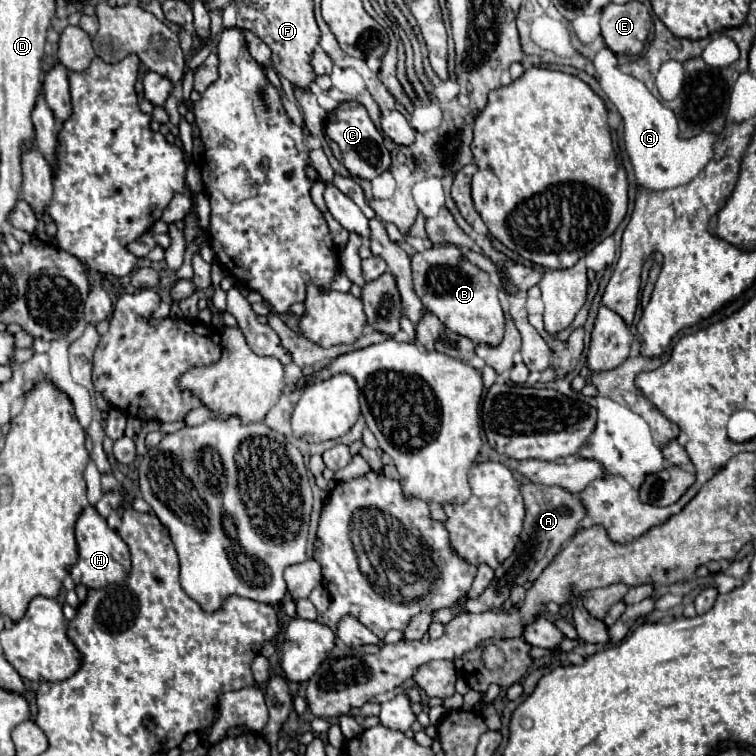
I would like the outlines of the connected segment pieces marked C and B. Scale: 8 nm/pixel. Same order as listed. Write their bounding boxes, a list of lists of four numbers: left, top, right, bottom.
[[325,102,391,180],[411,246,505,346]]

